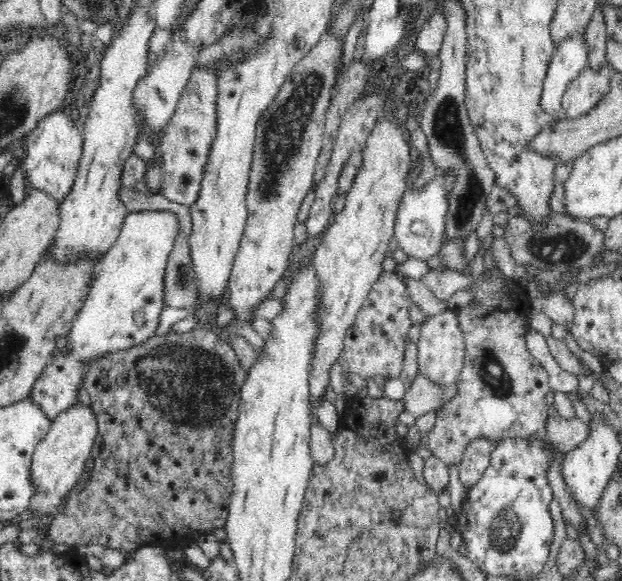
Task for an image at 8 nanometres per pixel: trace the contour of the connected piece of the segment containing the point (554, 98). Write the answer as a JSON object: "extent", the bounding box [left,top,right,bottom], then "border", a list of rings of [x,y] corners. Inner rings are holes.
{"extent":[542,33,588,117],"border":[[[584,33],[566,37],[555,48],[543,83],[542,108],[556,117],[563,117],[562,95],[580,71],[588,67],[588,43]]]}

